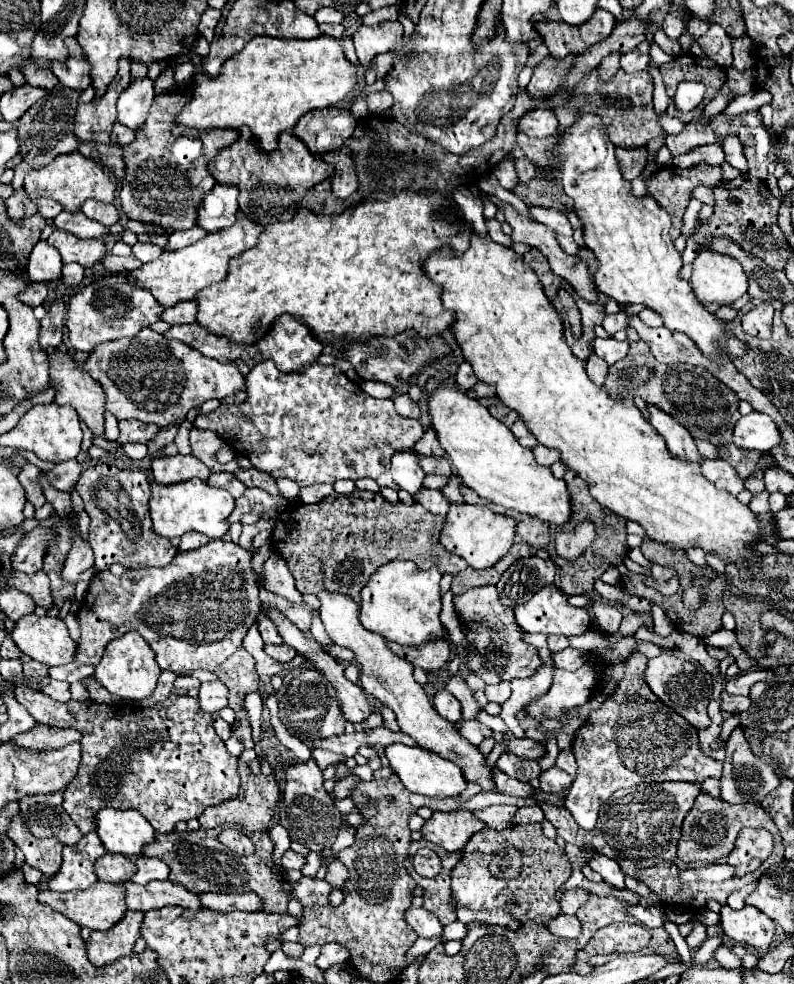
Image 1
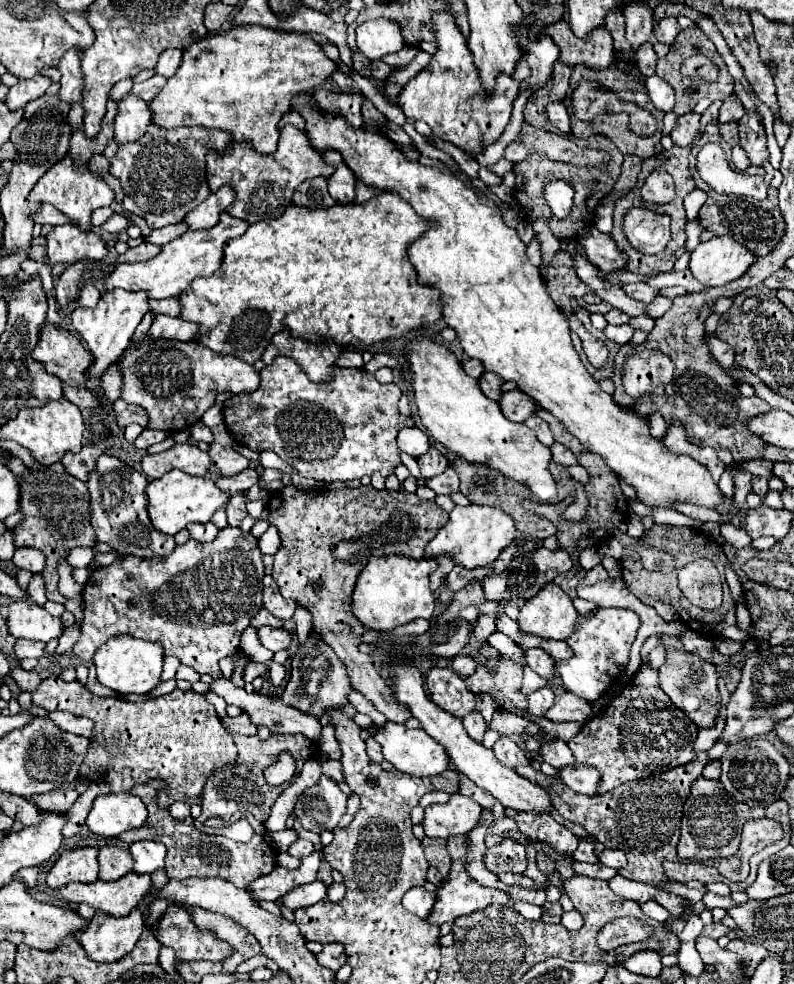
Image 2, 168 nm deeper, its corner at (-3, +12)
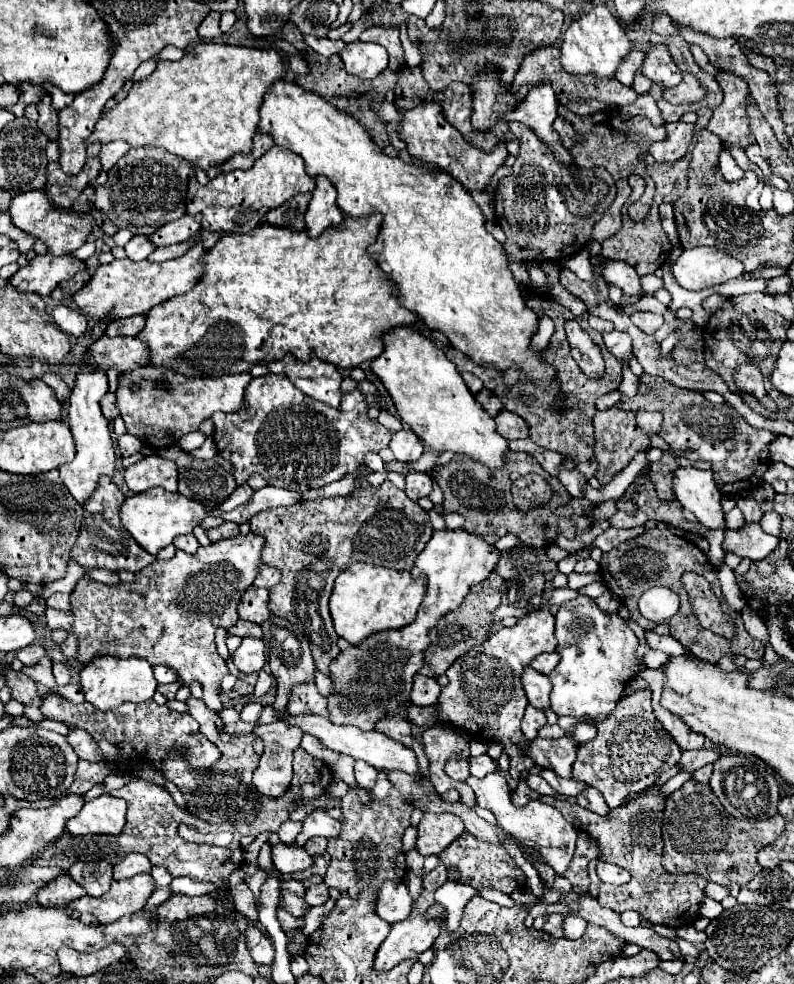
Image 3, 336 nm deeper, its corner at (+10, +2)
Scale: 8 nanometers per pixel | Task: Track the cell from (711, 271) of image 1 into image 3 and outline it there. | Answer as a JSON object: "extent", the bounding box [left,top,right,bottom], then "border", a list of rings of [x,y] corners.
{"extent":[672,247,744,291],"border":[[[716,247],[684,249],[672,271],[680,287],[690,291],[720,285],[744,273],[742,263],[738,259]]]}

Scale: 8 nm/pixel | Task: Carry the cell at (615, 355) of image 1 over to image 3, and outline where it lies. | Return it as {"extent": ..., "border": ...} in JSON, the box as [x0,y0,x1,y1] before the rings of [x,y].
{"extent":[604,331,632,361],"border":[[[610,331],[604,335],[604,345],[606,349],[616,357],[616,359],[622,359],[622,361],[630,361],[632,357],[632,341],[630,341],[630,335],[628,333],[622,333],[622,331]]]}

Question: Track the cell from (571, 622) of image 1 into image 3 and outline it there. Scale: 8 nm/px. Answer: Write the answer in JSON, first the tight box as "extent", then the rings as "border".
{"extent":[406,607,556,781],"border":[[[540,607],[530,615],[522,617],[514,627],[506,627],[492,633],[488,641],[476,645],[466,655],[458,657],[454,665],[446,671],[450,683],[442,687],[436,707],[410,705],[406,709],[406,717],[410,723],[418,727],[430,727],[434,721],[440,721],[454,725],[456,729],[468,733],[476,741],[500,743],[510,759],[510,777],[520,781],[522,771],[530,771],[534,763],[526,755],[526,743],[530,741],[520,731],[520,721],[528,705],[528,699],[522,691],[522,683],[518,681],[522,671],[532,663],[534,657],[552,651],[556,651],[554,615],[546,607]]]}

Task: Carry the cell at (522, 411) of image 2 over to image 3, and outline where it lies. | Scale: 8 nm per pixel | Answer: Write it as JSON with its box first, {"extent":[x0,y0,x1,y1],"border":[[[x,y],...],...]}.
{"extent":[496,409,530,439],"border":[[[502,409],[496,417],[496,427],[498,427],[498,433],[504,437],[504,439],[528,439],[530,437],[530,427],[526,425],[526,421],[506,409]]]}

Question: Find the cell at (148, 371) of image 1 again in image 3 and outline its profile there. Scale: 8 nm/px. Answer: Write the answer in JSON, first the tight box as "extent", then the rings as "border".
{"extent":[116,367,250,449],"border":[[[138,367],[130,373],[120,375],[116,389],[116,407],[126,423],[126,431],[138,437],[144,445],[152,449],[166,449],[178,445],[180,437],[198,431],[202,421],[210,419],[216,411],[236,413],[244,407],[246,385],[250,383],[250,373],[224,375],[224,377],[184,377],[174,375],[166,367]]]}

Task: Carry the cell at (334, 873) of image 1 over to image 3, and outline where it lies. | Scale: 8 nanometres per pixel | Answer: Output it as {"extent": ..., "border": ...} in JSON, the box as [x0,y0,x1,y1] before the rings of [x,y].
{"extent":[280,819,302,844],"border":[[[290,819],[288,821],[285,821],[280,826],[280,841],[284,841],[283,843],[291,844],[295,841],[295,839],[298,836],[298,833],[300,833],[300,830],[302,830],[302,823],[301,822],[295,822]]]}

